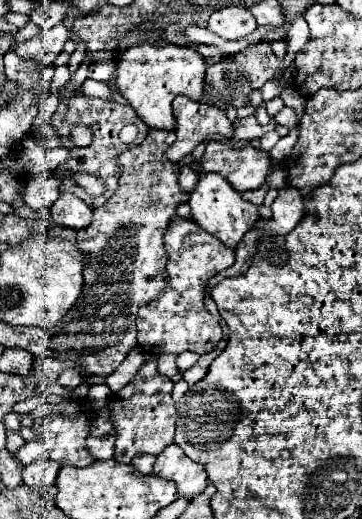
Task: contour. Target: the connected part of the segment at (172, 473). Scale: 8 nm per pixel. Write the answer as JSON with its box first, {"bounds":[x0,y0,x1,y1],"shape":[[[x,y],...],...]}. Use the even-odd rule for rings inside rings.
{"bounds":[153,444,207,500],"shape":[[[177,444],[167,446],[153,466],[153,474],[173,480],[177,484],[177,494],[193,500],[199,492],[207,488],[207,474],[201,464],[189,460]]]}

